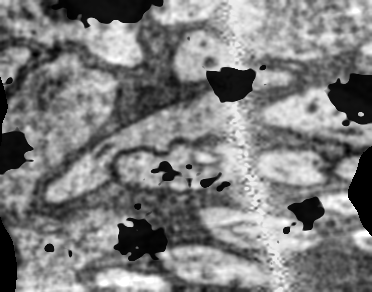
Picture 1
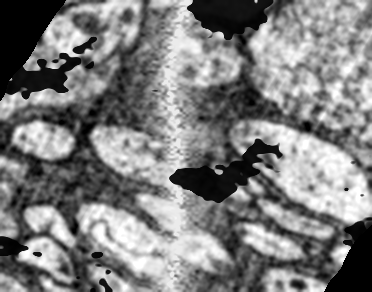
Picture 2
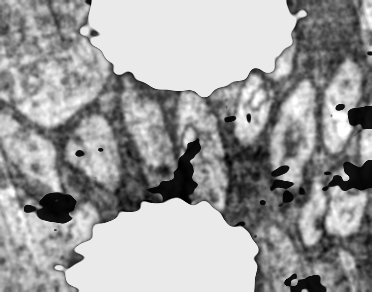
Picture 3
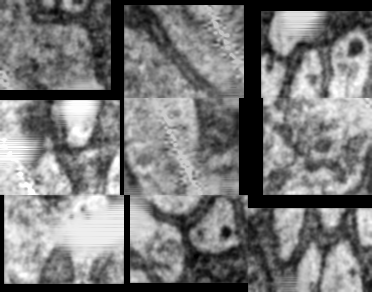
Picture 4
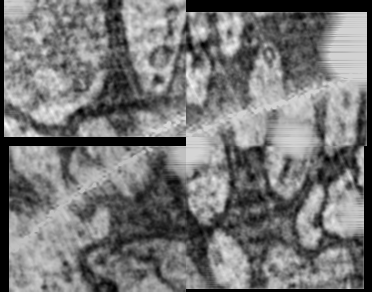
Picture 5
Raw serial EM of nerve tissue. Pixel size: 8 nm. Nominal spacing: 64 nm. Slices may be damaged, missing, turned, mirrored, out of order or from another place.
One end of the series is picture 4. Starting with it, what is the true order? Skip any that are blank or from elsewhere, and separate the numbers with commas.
4, 1, 3, 5, 2

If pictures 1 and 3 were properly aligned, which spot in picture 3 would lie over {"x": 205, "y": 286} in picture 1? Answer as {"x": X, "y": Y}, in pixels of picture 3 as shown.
{"x": 315, "y": 122}

